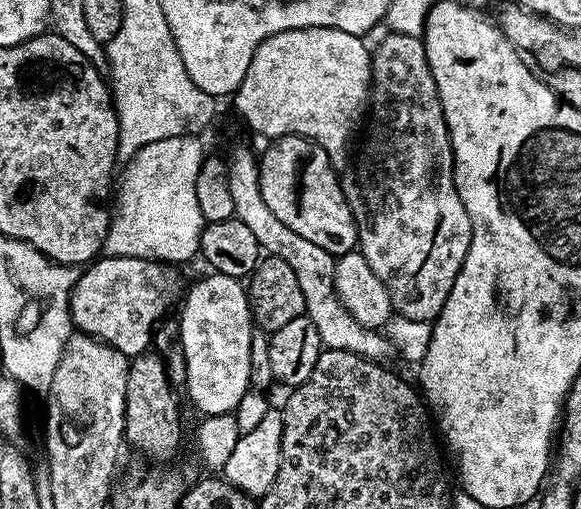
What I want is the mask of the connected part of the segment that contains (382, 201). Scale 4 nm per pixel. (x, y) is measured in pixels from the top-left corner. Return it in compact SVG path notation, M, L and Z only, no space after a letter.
M392 32L374 48L370 119L366 132L367 128L369 136L364 140L364 153L356 172L356 180L360 183L360 201L354 204L358 250L366 262L370 262L370 270L378 274L382 286L390 290L392 307L399 315L435 321L470 250L472 223L460 196L452 139L421 37Z

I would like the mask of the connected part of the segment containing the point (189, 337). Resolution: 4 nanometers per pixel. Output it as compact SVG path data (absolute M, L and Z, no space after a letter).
M212 272L207 274L196 285L187 289L186 295L183 297L182 305L184 309L178 315L178 323L180 326L180 344L184 348L184 361L186 362L186 389L188 388L188 396L192 399L194 407L200 411L204 416L227 416L235 413L238 402L248 393L250 385L248 379L250 378L250 342L252 341L252 334L254 331L254 323L252 320L252 311L248 305L248 294L245 285L241 283L235 276L227 276L221 272Z

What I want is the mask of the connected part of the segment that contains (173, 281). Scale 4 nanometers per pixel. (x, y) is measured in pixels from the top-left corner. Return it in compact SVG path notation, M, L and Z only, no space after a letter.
M101 255L77 275L72 297L68 299L73 325L88 336L114 346L126 357L143 356L153 343L158 325L171 313L168 311L172 303L176 299L177 303L185 291L180 271L179 267L159 260Z

